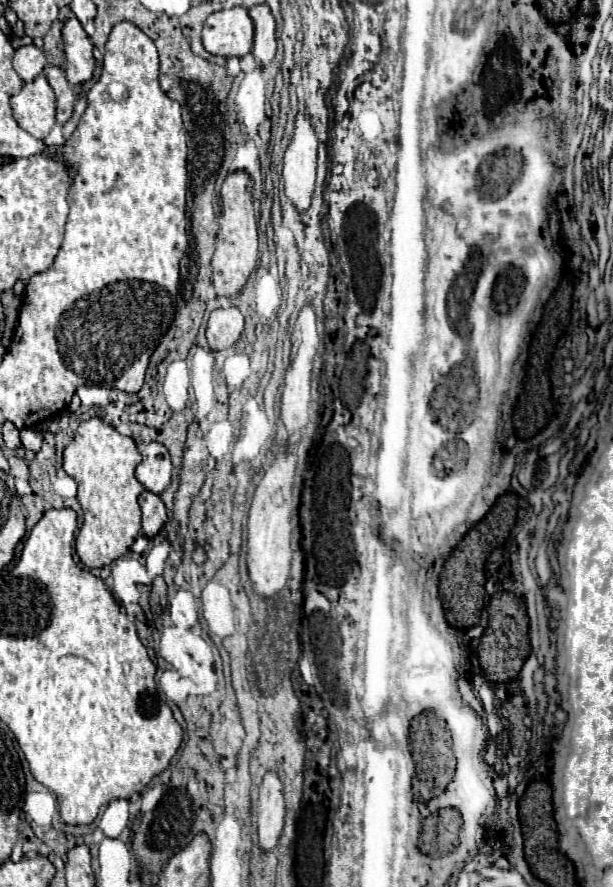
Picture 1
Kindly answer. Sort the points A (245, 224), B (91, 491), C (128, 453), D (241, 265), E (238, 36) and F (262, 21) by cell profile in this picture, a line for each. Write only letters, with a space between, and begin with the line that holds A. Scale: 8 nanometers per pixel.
A D
B C
E
F

